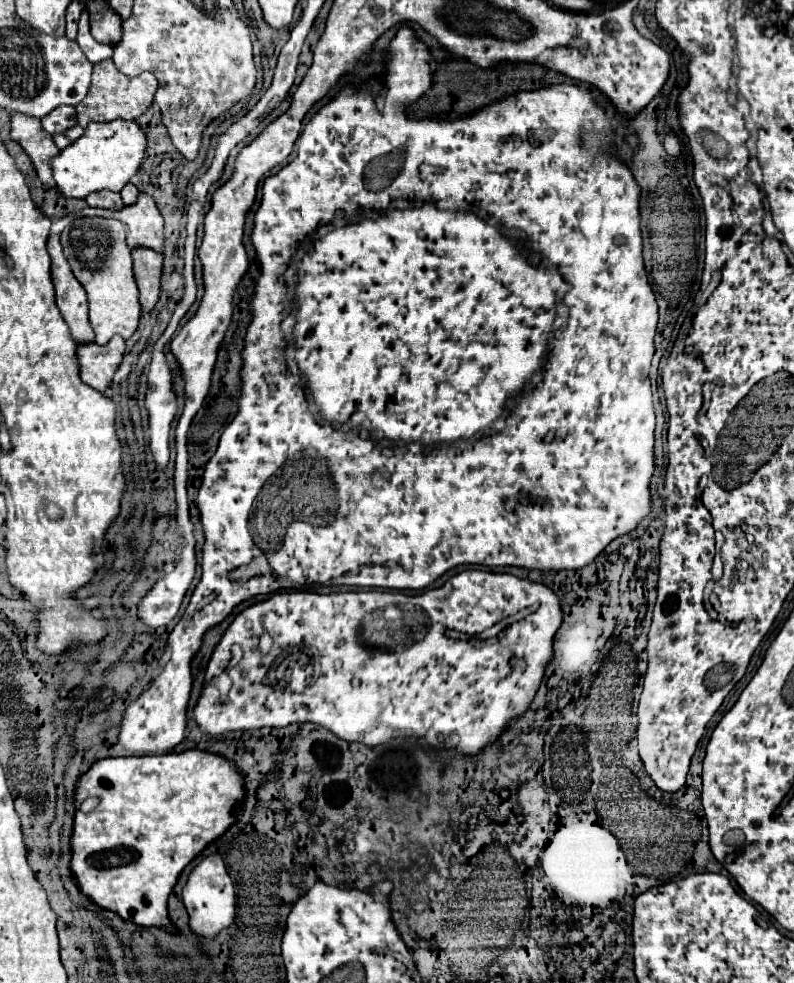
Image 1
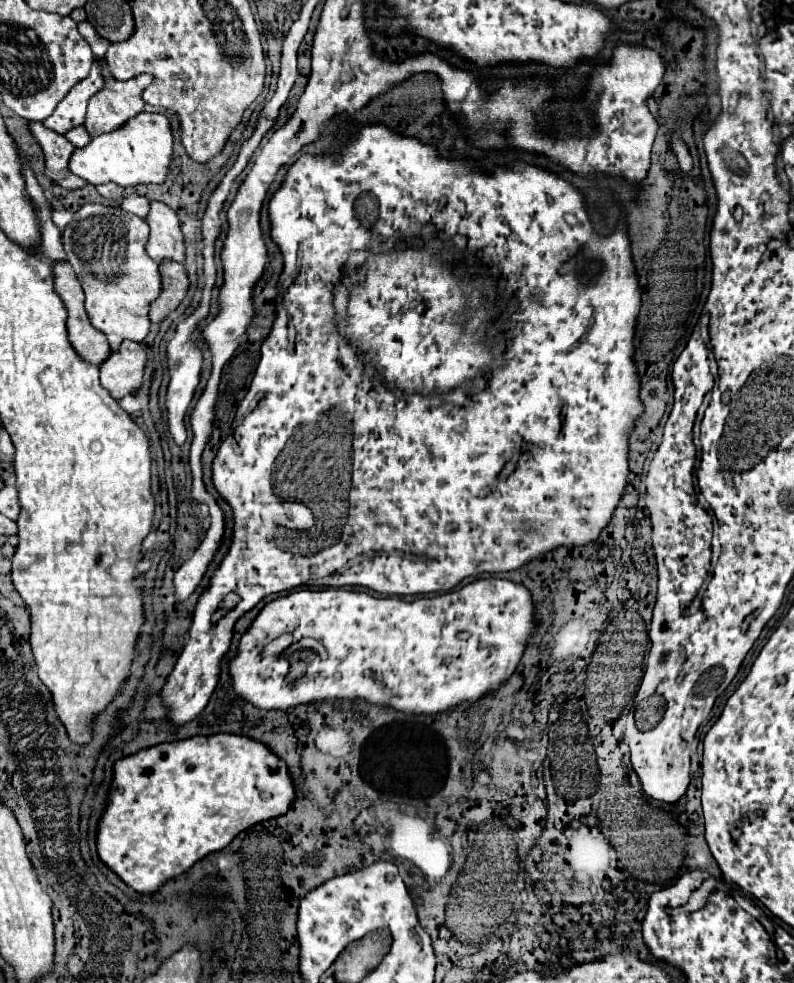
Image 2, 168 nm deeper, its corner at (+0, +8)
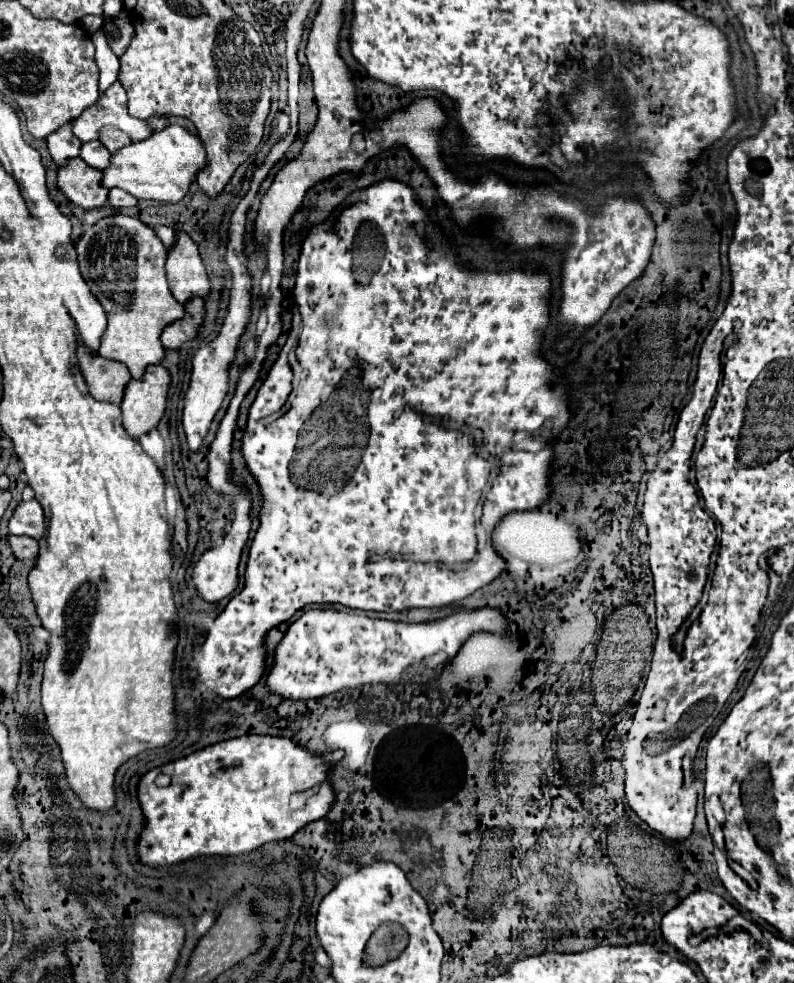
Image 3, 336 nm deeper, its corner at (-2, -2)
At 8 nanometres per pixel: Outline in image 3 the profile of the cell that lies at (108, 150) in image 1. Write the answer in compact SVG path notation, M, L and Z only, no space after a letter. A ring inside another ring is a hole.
M169 124L167 128L155 132L143 142L135 142L121 150L115 150L111 154L109 166L103 168L101 186L121 188L133 194L135 198L171 204L171 202L179 202L187 194L189 184L195 180L199 168L205 166L205 160L207 158L199 136L187 132L179 124Z

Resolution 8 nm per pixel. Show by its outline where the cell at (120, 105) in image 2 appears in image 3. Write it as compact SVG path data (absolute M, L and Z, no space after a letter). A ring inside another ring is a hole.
M115 82L103 98L99 98L83 116L75 118L73 122L73 134L81 142L91 142L99 138L99 130L103 126L117 126L121 132L129 134L131 140L141 142L147 140L151 134L151 126L147 120L137 120L129 116L127 112L127 94L123 92L123 86Z

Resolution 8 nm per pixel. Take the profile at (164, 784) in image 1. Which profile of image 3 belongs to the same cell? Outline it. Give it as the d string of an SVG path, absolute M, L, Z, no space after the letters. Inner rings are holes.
M241 736L205 746L185 758L173 760L161 768L145 772L137 788L137 800L145 818L145 826L135 846L139 862L149 868L165 868L199 856L237 856L257 850L267 842L291 838L305 824L319 820L321 816L327 814L331 802L335 800L335 794L333 788L327 784L325 776L327 770L341 758L343 758L341 750L325 756L315 756L303 750L301 746L293 744L289 738ZM157 774L167 774L171 778L169 786L157 786L155 784ZM319 784L321 788L317 788L317 792L307 800L305 808L301 810L289 808L291 794L315 788Z

